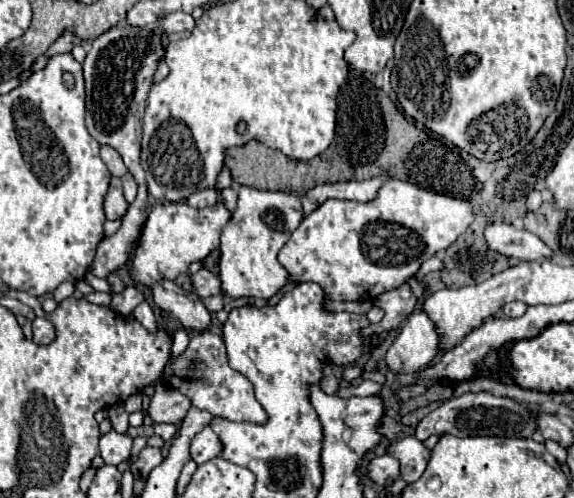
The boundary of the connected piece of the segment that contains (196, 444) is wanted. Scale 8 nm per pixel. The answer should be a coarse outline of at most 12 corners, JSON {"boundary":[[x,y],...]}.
{"boundary":[[205,427],[191,443],[197,465],[219,457],[221,439]]}

